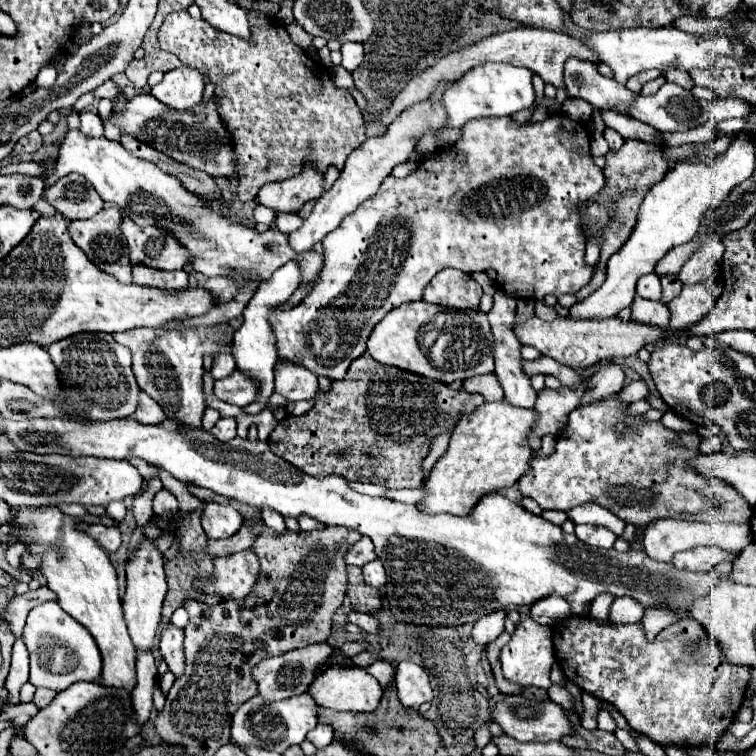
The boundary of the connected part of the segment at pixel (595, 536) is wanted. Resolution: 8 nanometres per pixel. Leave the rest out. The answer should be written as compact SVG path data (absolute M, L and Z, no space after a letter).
M590 524L576 526L576 536L578 536L578 540L582 540L584 544L594 546L594 548L610 550L614 546L614 534L602 526L590 526Z

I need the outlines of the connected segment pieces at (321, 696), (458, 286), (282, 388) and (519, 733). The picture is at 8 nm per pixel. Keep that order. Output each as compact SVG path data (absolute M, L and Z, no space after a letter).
M330 666L322 674L316 676L312 686L308 688L312 698L318 706L332 708L338 712L374 712L380 706L382 698L382 686L380 682L370 676L364 668L342 668L342 666Z
M448 268L438 272L436 278L426 286L424 300L446 308L466 310L466 308L478 308L482 294L484 292L480 284L470 274Z
M278 360L276 364L276 392L280 392L286 400L308 400L314 398L318 390L318 378L300 368L300 364L292 364L288 360Z
M502 696L492 710L492 722L496 722L506 736L516 738L518 742L552 742L572 732L568 718L558 704L526 700L522 696Z

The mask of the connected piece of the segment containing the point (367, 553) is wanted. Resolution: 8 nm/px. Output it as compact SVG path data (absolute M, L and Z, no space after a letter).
M366 536L346 552L346 564L354 564L354 566L364 566L366 562L370 562L374 558L376 558L376 554L374 554L372 540Z

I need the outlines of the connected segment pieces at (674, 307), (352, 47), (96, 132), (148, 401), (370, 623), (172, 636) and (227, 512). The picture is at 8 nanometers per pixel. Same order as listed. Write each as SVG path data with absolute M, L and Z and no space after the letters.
M704 280L700 284L684 284L680 296L668 304L670 310L670 328L684 330L698 322L722 294L720 280Z
M344 42L340 52L342 52L342 66L348 72L352 72L362 62L362 56L364 56L362 44L356 44L356 42Z
M80 112L80 130L86 136L102 136L104 128L102 128L102 120L98 114L94 112Z
M140 392L138 410L136 410L134 418L140 420L142 424L160 424L160 422L166 420L166 414L164 414L164 410L160 408L160 404L156 400L152 400L148 394Z
M350 612L350 614L348 614L348 622L360 626L360 628L362 628L364 632L368 632L368 634L376 634L378 628L380 628L380 624L378 624L378 620L376 620L374 616L362 614L362 612Z
M168 626L162 636L160 636L160 652L162 658L168 664L168 670L180 678L184 674L184 648L182 648L182 640L184 640L184 630L176 628L176 626Z
M208 502L202 512L202 528L208 538L220 538L226 540L234 536L242 526L242 514L232 506L220 506L214 502Z

